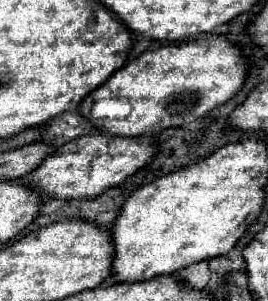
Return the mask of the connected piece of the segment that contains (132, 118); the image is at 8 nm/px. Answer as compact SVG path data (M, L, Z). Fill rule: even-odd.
M208 35L206 39L182 41L176 45L162 45L158 49L144 51L122 69L118 69L106 83L102 83L82 101L80 109L90 109L90 103L94 99L100 99L92 103L88 115L90 121L106 119L94 125L98 133L104 131L108 135L120 137L152 137L162 129L196 121L198 117L210 113L214 107L232 99L244 83L246 69L248 63L242 57L240 49L220 35Z

